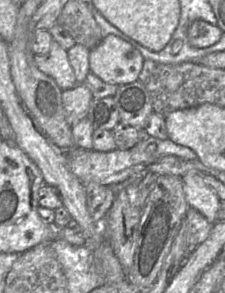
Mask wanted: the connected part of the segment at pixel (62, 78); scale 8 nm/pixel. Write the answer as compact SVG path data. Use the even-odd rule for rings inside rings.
M54 39L47 53L34 55L34 62L44 74L56 82L62 92L77 85L67 50Z

